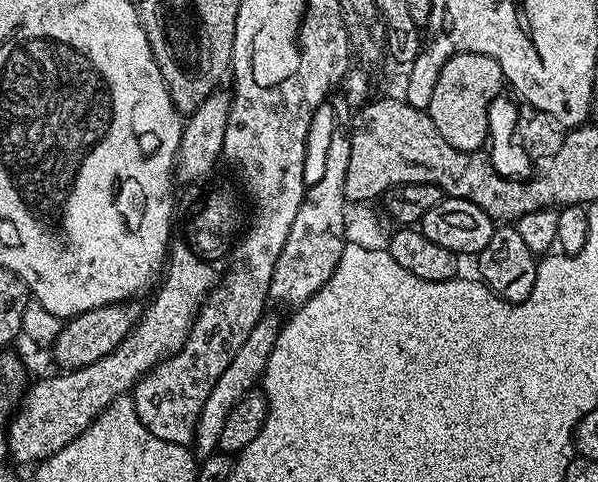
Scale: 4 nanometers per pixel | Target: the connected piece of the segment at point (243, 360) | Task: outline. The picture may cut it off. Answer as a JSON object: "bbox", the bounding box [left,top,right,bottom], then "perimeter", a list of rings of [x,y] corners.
{"bbox":[191,311,282,458],"perimeter":[[[273,311],[266,312],[265,316],[259,319],[259,323],[255,323],[255,327],[251,327],[251,335],[247,335],[243,347],[239,347],[235,359],[231,359],[231,363],[227,363],[227,371],[223,371],[223,375],[219,375],[219,379],[215,379],[215,387],[211,387],[211,395],[207,395],[207,403],[203,403],[199,423],[195,425],[193,432],[191,449],[198,458],[209,457],[218,452],[217,444],[219,435],[223,433],[223,423],[227,421],[227,415],[231,415],[231,407],[235,407],[235,403],[239,403],[239,399],[243,399],[243,395],[254,392],[256,385],[253,384],[256,381],[258,384],[264,378],[267,359],[275,347],[275,339],[279,335],[282,324],[282,318],[277,318]]]}

